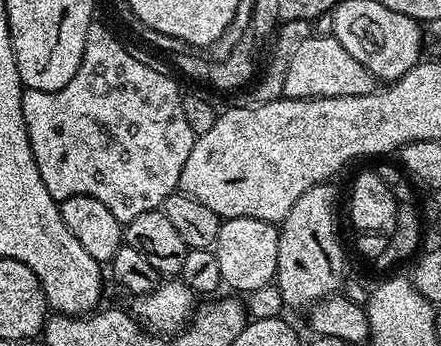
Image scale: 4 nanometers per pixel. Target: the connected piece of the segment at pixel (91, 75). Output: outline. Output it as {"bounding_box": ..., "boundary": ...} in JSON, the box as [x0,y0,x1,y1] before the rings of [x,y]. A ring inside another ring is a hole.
{"bounding_box":[23,20,197,224],"boundary":[[[99,20],[92,21],[85,44],[85,56],[81,60],[81,68],[77,68],[77,76],[73,76],[73,80],[69,80],[69,84],[65,84],[65,88],[61,88],[57,92],[24,89],[23,119],[33,152],[33,160],[37,164],[37,172],[41,172],[41,180],[45,184],[49,196],[53,196],[58,203],[64,202],[69,196],[93,196],[93,200],[101,200],[101,204],[105,204],[105,208],[109,208],[109,212],[113,212],[113,216],[117,216],[117,220],[124,224],[133,220],[133,216],[141,216],[141,212],[160,209],[166,198],[176,193],[183,176],[185,160],[189,160],[191,149],[197,137],[189,128],[189,123],[185,121],[183,94],[181,89],[179,90],[178,84],[169,75],[162,74],[161,71],[154,70],[151,66],[146,66],[139,58],[134,58],[99,23]]]}

